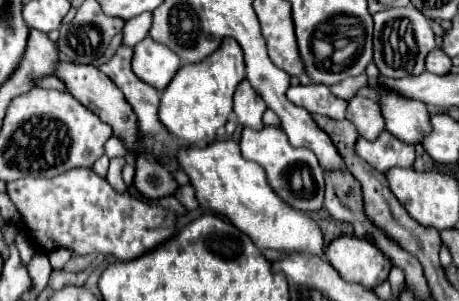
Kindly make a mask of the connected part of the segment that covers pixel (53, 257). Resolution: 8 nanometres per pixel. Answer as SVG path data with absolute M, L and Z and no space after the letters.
M58 248L49 253L49 261L53 270L60 270L70 260L73 253L68 249Z

